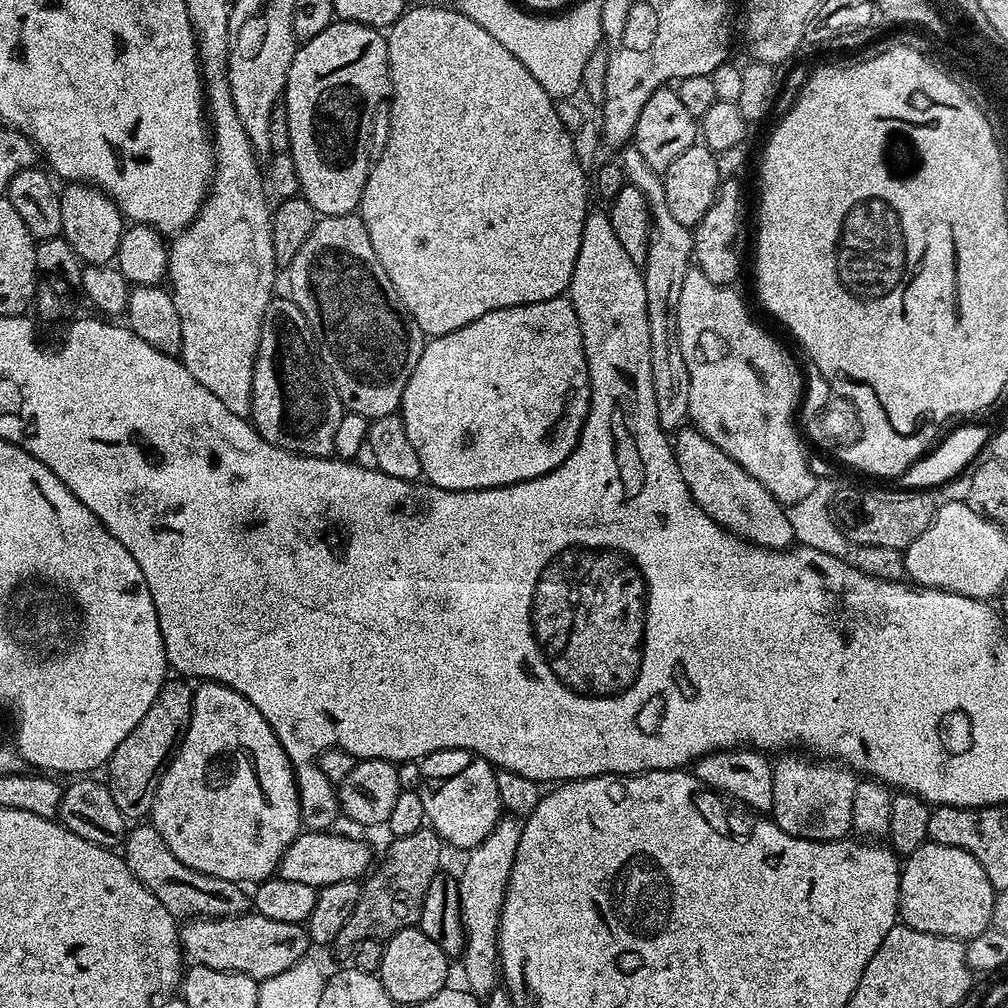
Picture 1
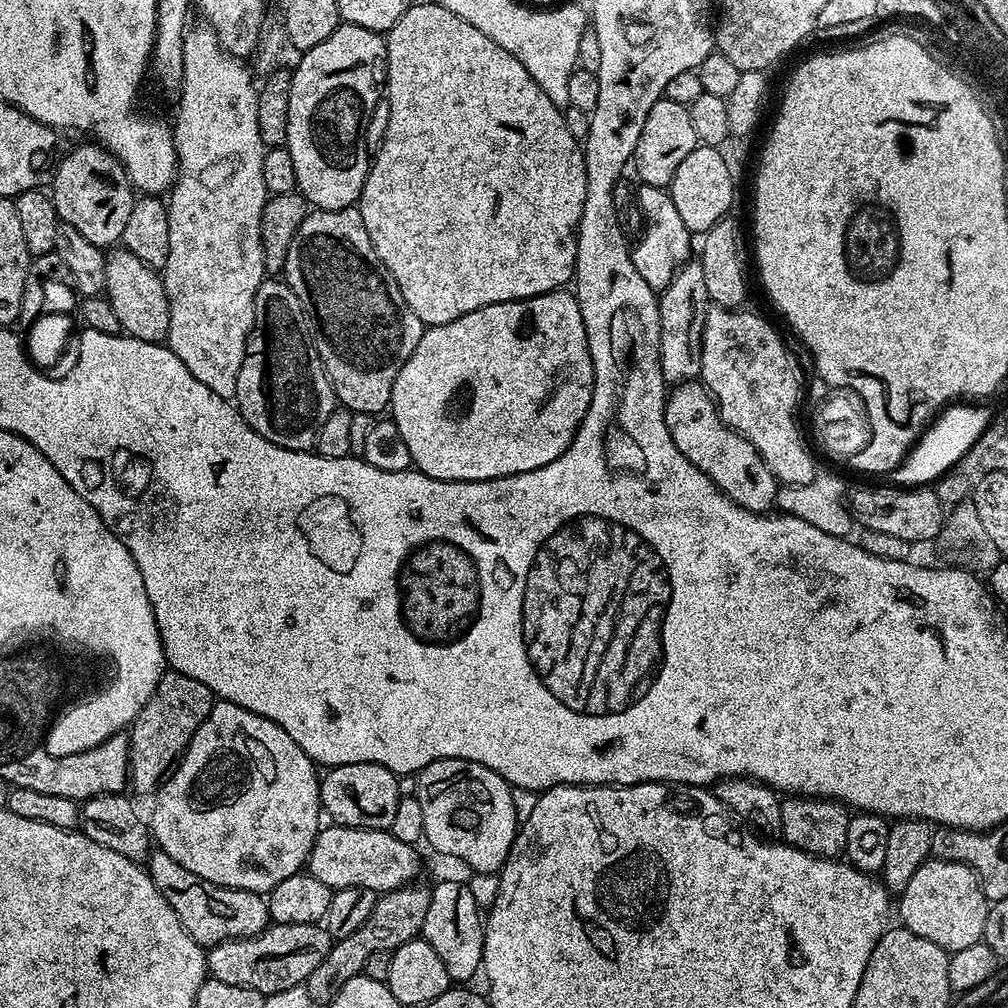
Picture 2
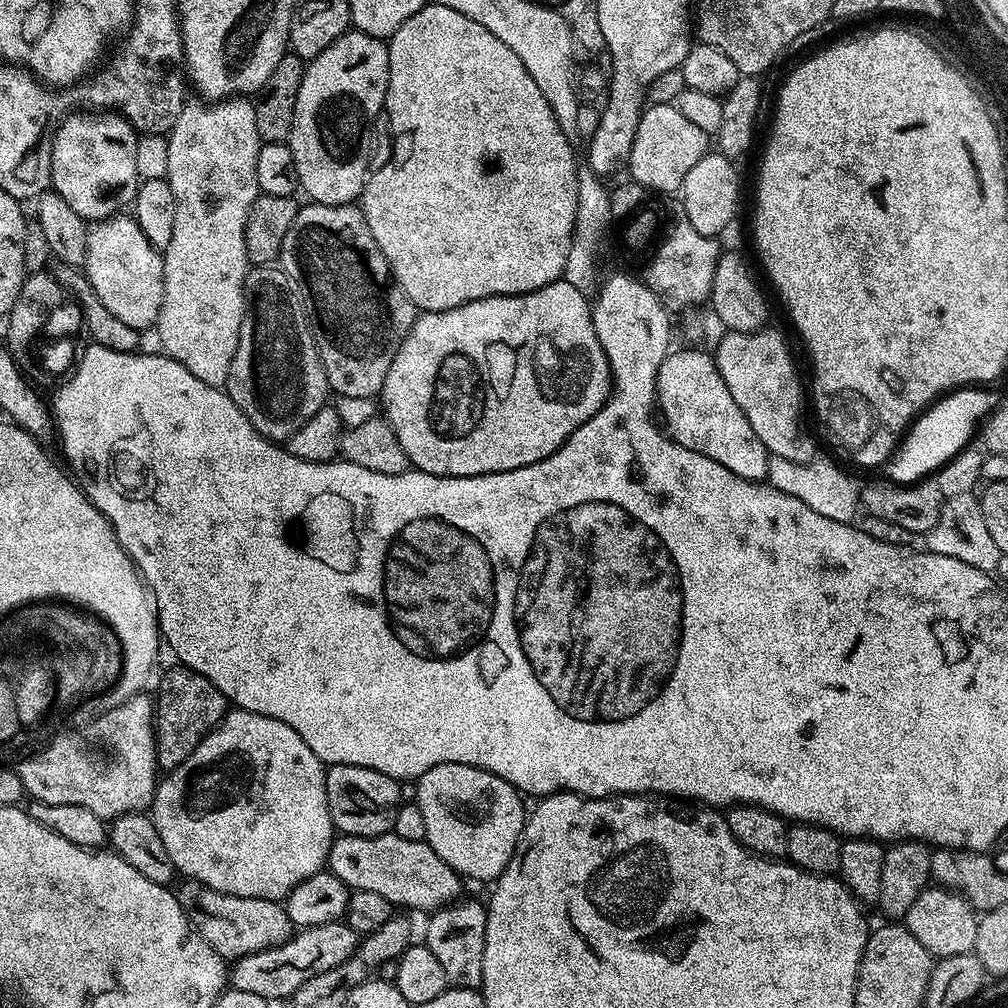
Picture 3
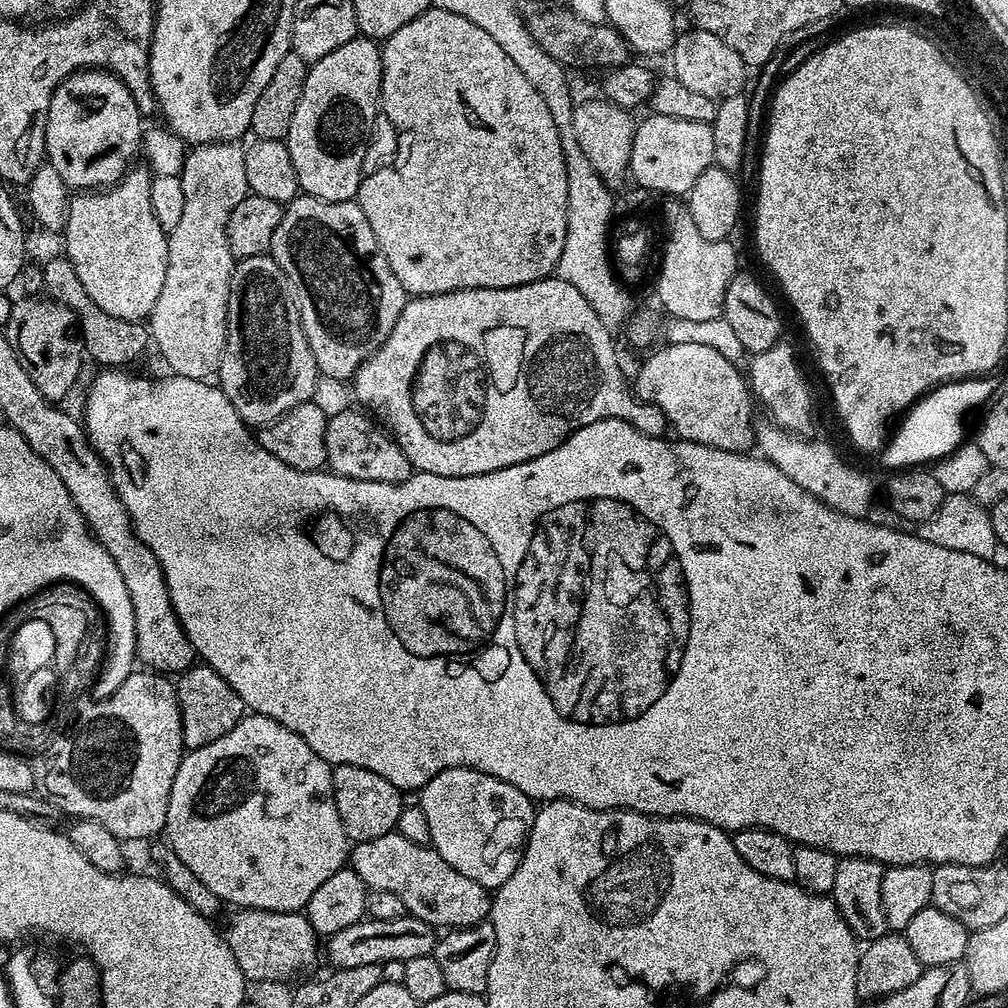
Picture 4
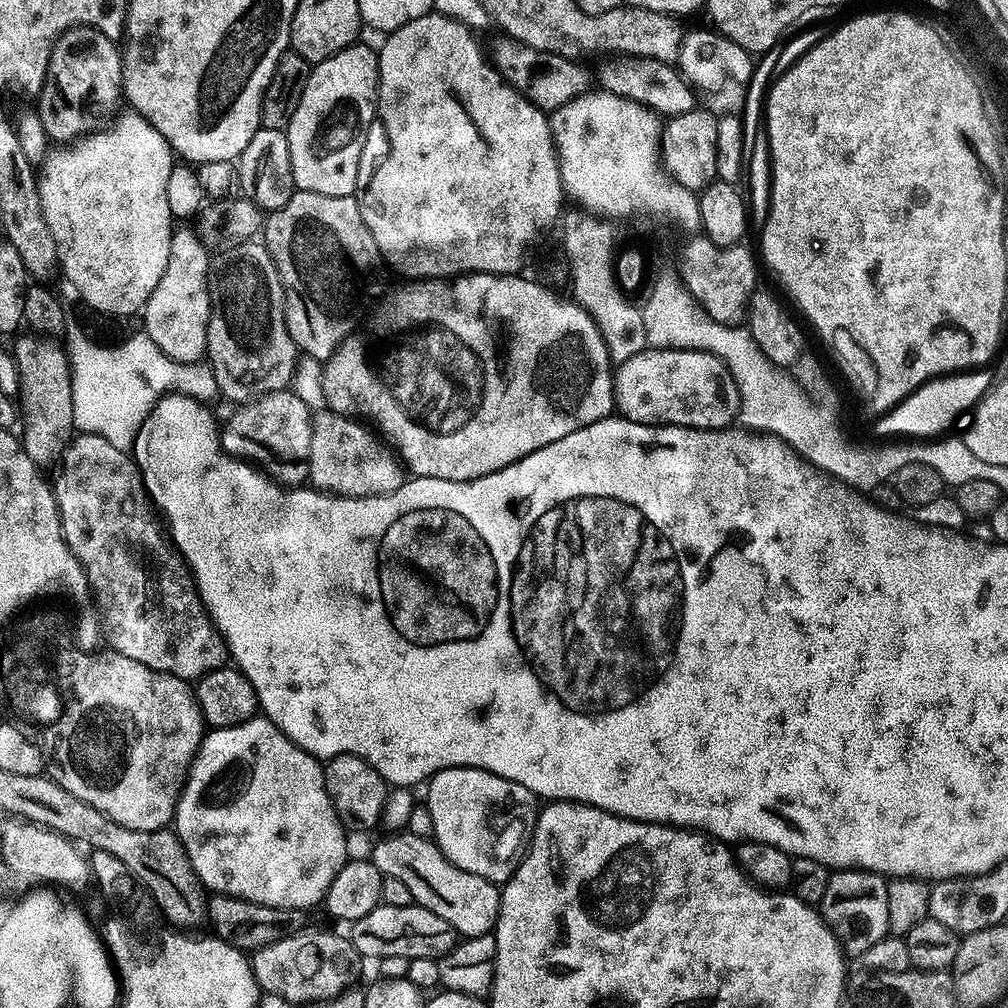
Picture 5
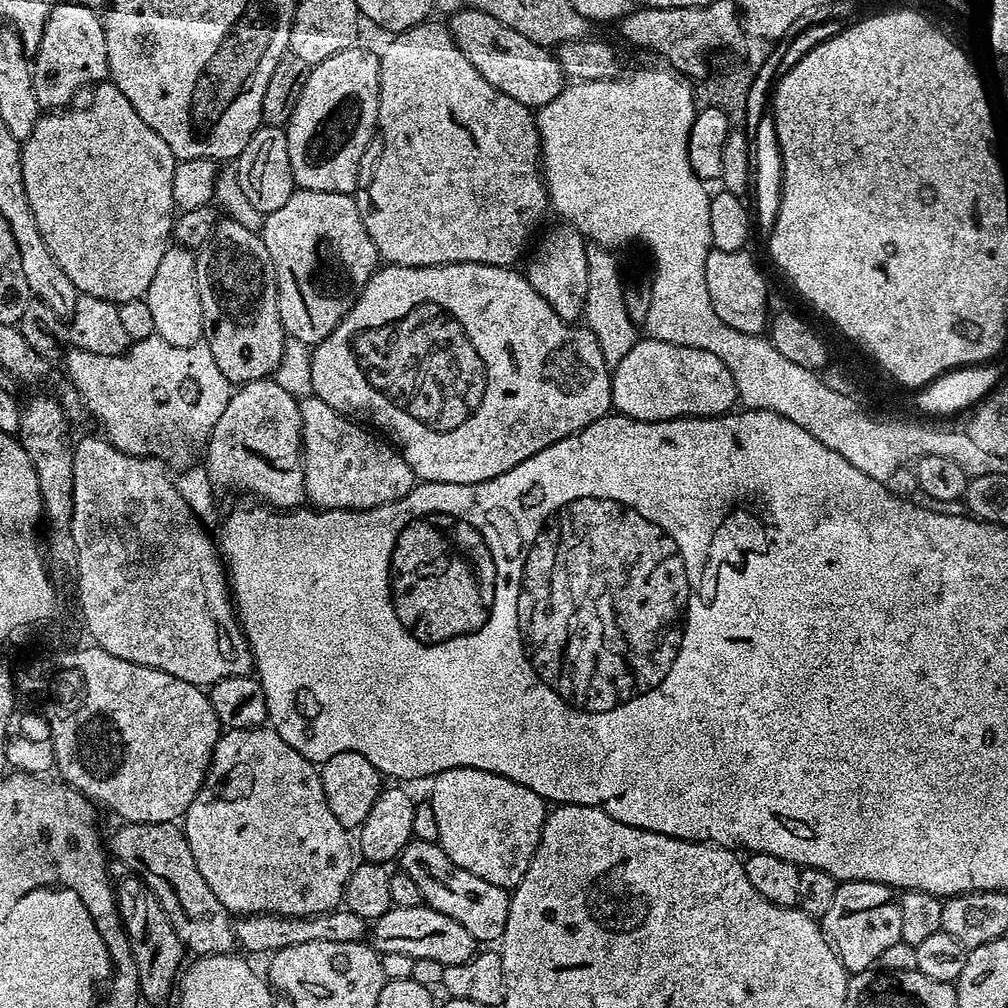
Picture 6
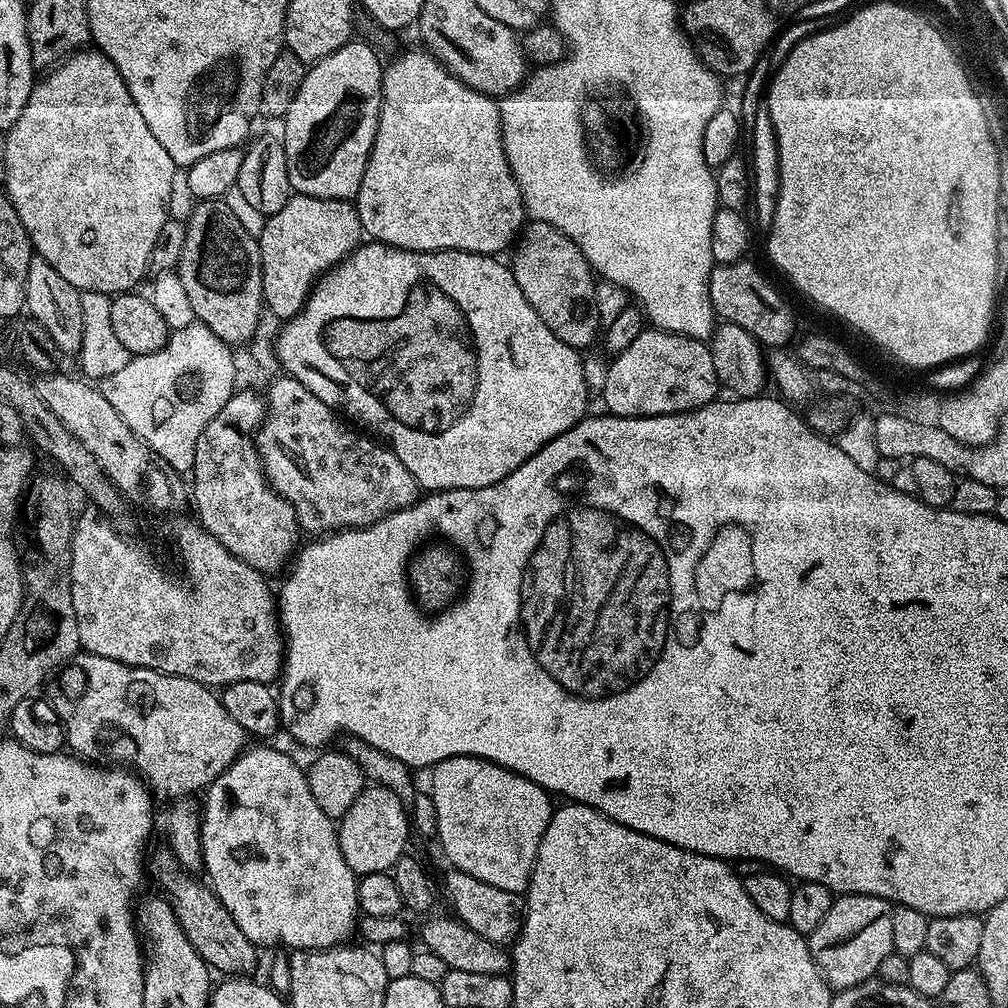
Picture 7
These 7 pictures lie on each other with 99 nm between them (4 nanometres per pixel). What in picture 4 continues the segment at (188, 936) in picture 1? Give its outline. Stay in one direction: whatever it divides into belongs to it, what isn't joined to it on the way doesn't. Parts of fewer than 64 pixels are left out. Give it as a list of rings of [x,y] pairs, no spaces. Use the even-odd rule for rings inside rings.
[[[404,915],[402,918],[390,918],[390,922],[365,918],[338,930],[327,937],[328,960],[333,969],[353,968],[354,966],[382,965],[391,960],[406,961],[410,958],[422,958],[433,955],[438,939],[437,929],[422,922],[416,916]]]

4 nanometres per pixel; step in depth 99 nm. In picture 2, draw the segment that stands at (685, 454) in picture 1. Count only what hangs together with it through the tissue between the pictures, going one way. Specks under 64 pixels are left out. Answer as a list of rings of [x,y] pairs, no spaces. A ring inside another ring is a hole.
[[[703,383],[677,384],[669,392],[672,393],[668,396],[668,405],[663,405],[662,415],[670,430],[670,438],[674,438],[674,446],[678,446],[678,450],[686,454],[686,458],[690,458],[690,462],[694,462],[694,466],[698,466],[698,470],[710,477],[736,504],[741,504],[751,512],[768,512],[776,503],[778,481],[770,466],[766,466],[762,454],[758,454],[756,447],[745,436],[739,436],[724,423],[719,410],[716,409],[716,401]]]

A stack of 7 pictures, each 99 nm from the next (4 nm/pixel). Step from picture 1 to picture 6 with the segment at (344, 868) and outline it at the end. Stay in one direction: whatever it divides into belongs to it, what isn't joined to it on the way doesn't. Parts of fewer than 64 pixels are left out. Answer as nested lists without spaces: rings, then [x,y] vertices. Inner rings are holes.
[[[411,839],[398,857],[399,871],[410,874],[414,878],[418,890],[422,890],[422,898],[427,907],[446,914],[446,918],[454,918],[477,942],[484,940],[499,941],[506,930],[506,918],[510,910],[509,889],[494,886],[494,882],[486,882],[486,878],[478,878],[478,874],[470,874],[470,870],[462,870],[440,848],[439,843],[431,844],[418,839]]]

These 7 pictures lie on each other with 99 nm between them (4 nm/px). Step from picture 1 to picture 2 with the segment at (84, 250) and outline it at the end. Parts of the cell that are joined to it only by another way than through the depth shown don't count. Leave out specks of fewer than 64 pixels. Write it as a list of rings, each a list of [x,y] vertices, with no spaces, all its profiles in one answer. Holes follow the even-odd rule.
[[[87,143],[59,157],[50,195],[63,223],[74,226],[94,246],[108,250],[123,241],[126,222],[130,222],[130,210],[136,205],[137,197],[119,158],[99,143]]]

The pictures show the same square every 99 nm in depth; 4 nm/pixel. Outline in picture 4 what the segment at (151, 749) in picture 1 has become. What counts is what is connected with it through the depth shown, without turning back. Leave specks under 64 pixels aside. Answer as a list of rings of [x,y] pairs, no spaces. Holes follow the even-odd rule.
[[[207,666],[187,668],[185,672],[175,677],[174,683],[185,749],[201,748],[222,738],[222,734],[234,730],[234,726],[238,726],[238,722],[246,715],[242,698],[238,698],[230,682],[226,682],[226,678],[222,678],[222,674],[218,674],[213,668]]]

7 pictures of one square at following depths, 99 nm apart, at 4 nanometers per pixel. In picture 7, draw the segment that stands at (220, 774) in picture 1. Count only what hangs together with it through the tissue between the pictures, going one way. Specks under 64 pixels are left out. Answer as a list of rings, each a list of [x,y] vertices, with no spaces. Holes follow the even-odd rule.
[[[245,747],[234,763],[213,784],[208,785],[203,793],[200,820],[202,868],[203,871],[208,871],[207,883],[222,902],[222,906],[226,906],[226,910],[230,910],[234,922],[240,920],[240,912],[244,912],[244,928],[248,928],[248,932],[252,932],[252,936],[268,936],[268,946],[275,945],[277,941],[281,940],[285,944],[281,945],[288,950],[335,948],[347,945],[351,941],[348,939],[351,936],[353,938],[357,931],[358,913],[360,912],[358,890],[356,889],[358,876],[352,872],[350,866],[347,865],[346,858],[343,857],[337,840],[337,825],[326,814],[322,814],[318,802],[314,802],[314,796],[310,794],[307,771],[303,767],[299,768],[286,753],[279,752],[276,748]],[[240,856],[256,856],[256,860],[248,860],[248,864],[240,864]]]

